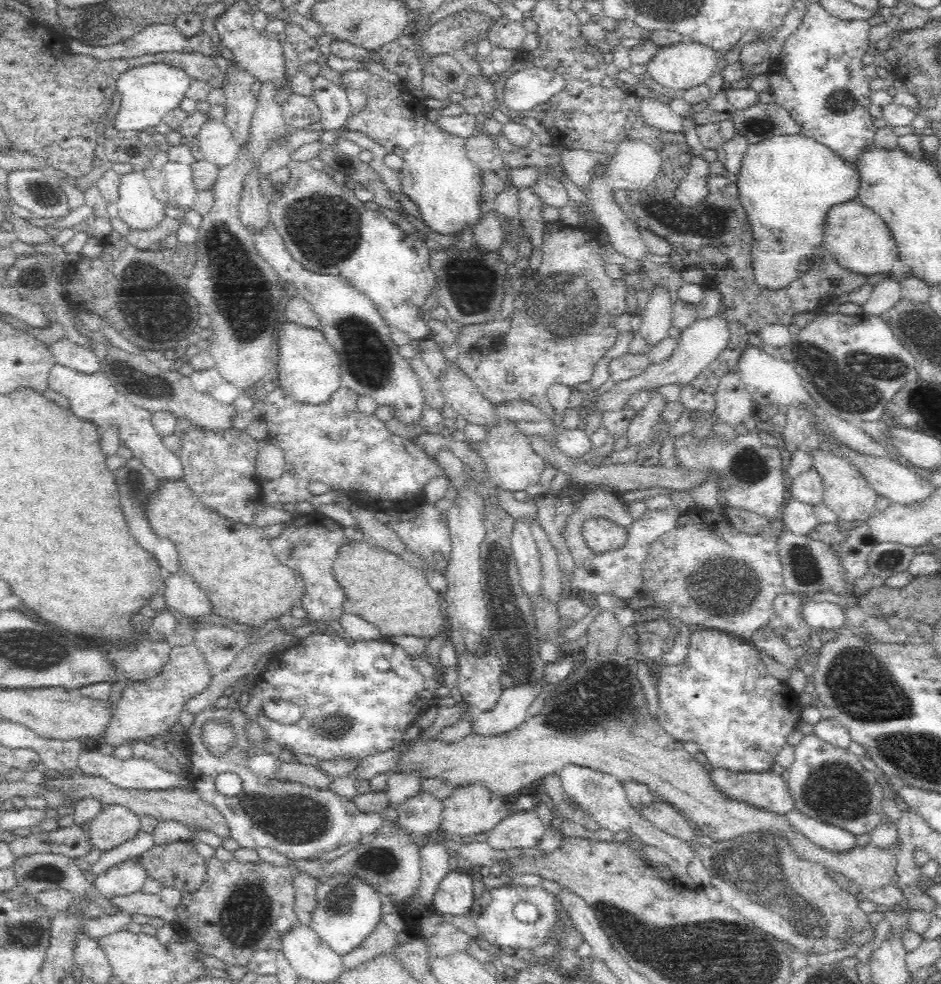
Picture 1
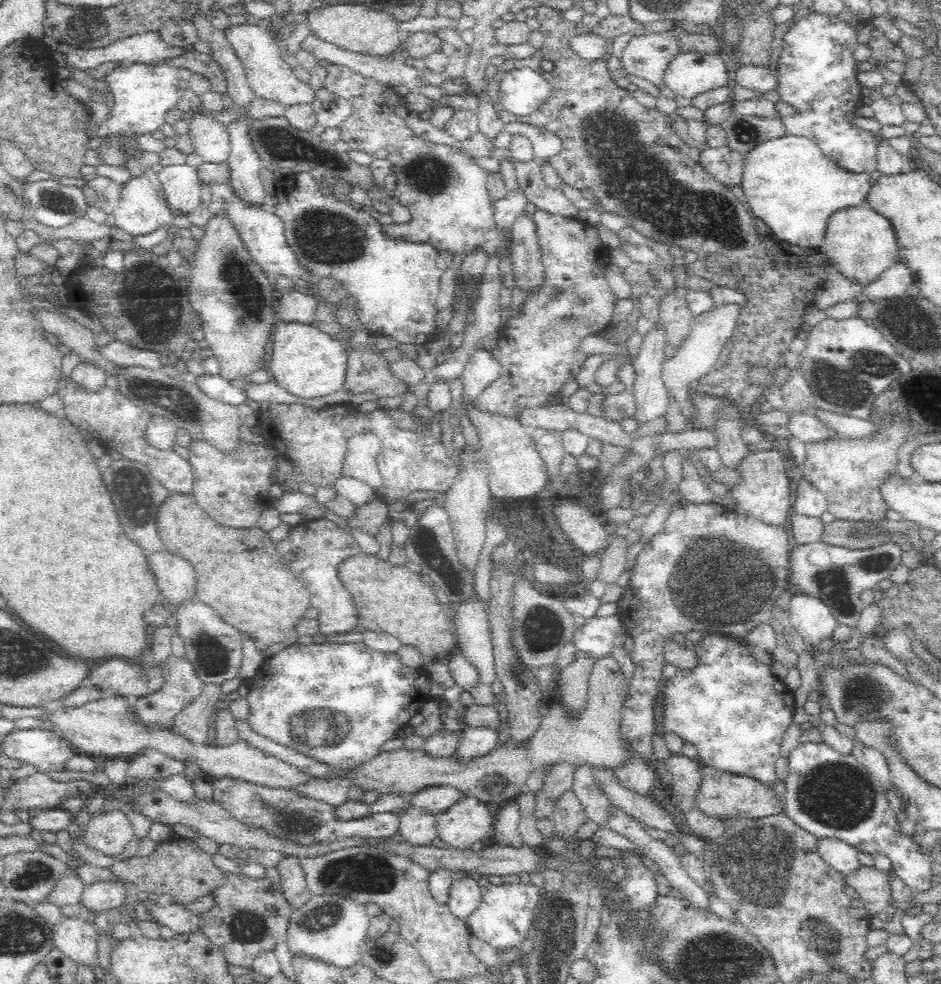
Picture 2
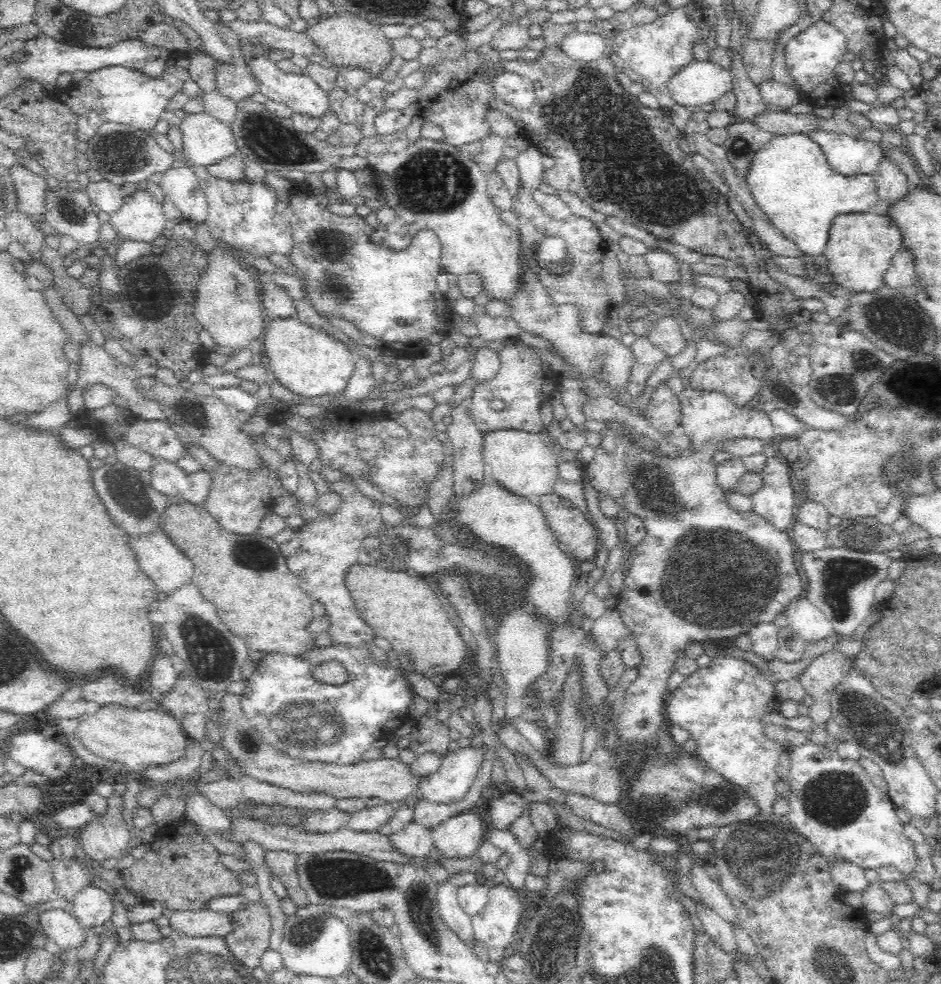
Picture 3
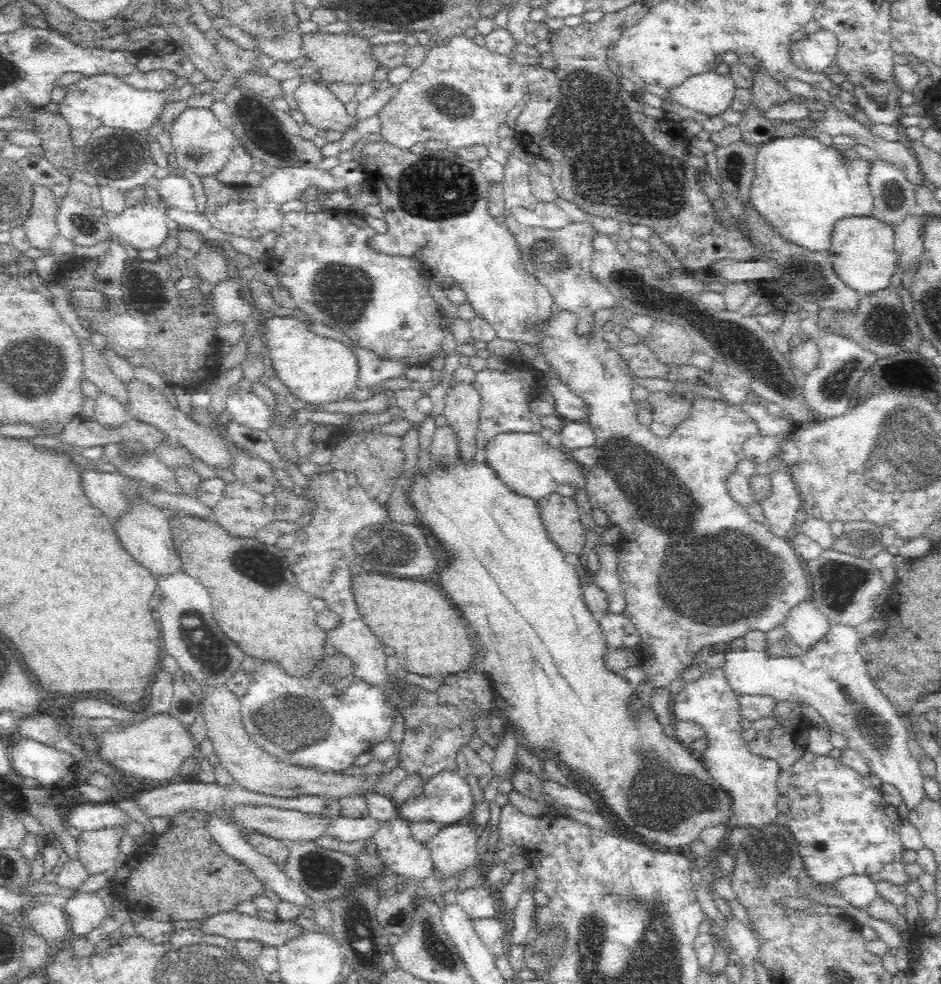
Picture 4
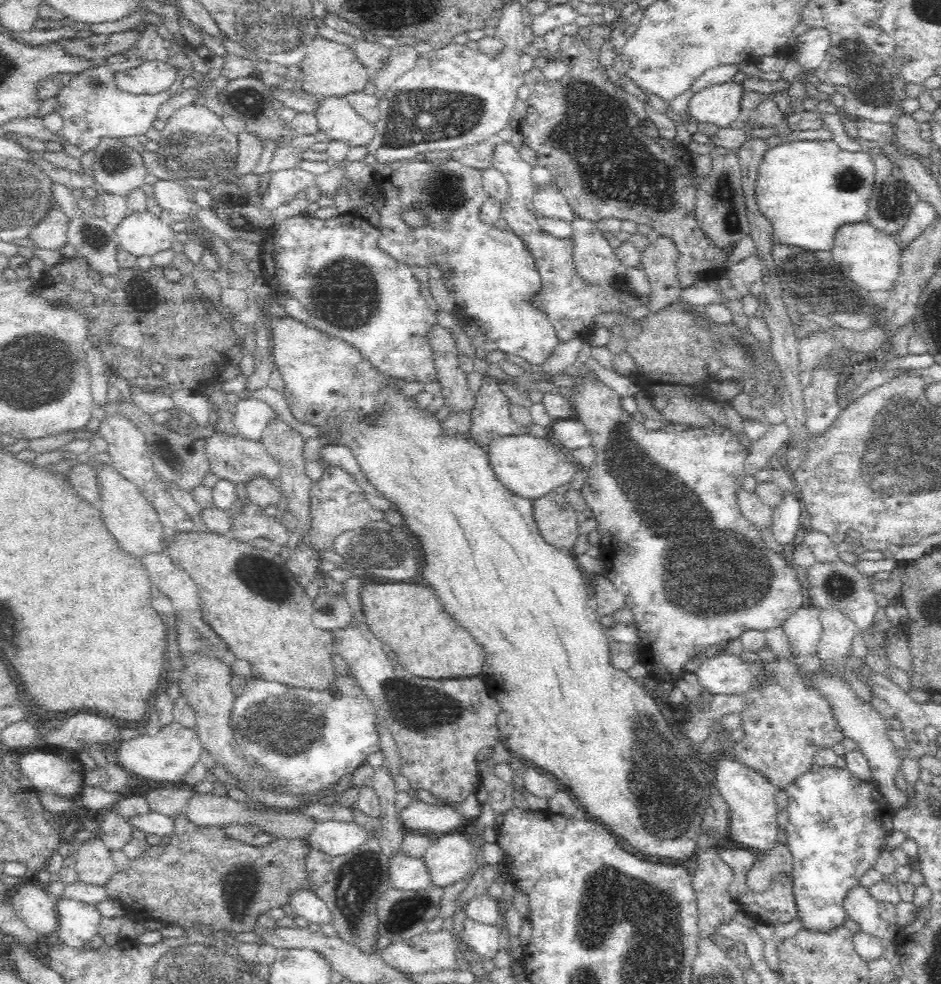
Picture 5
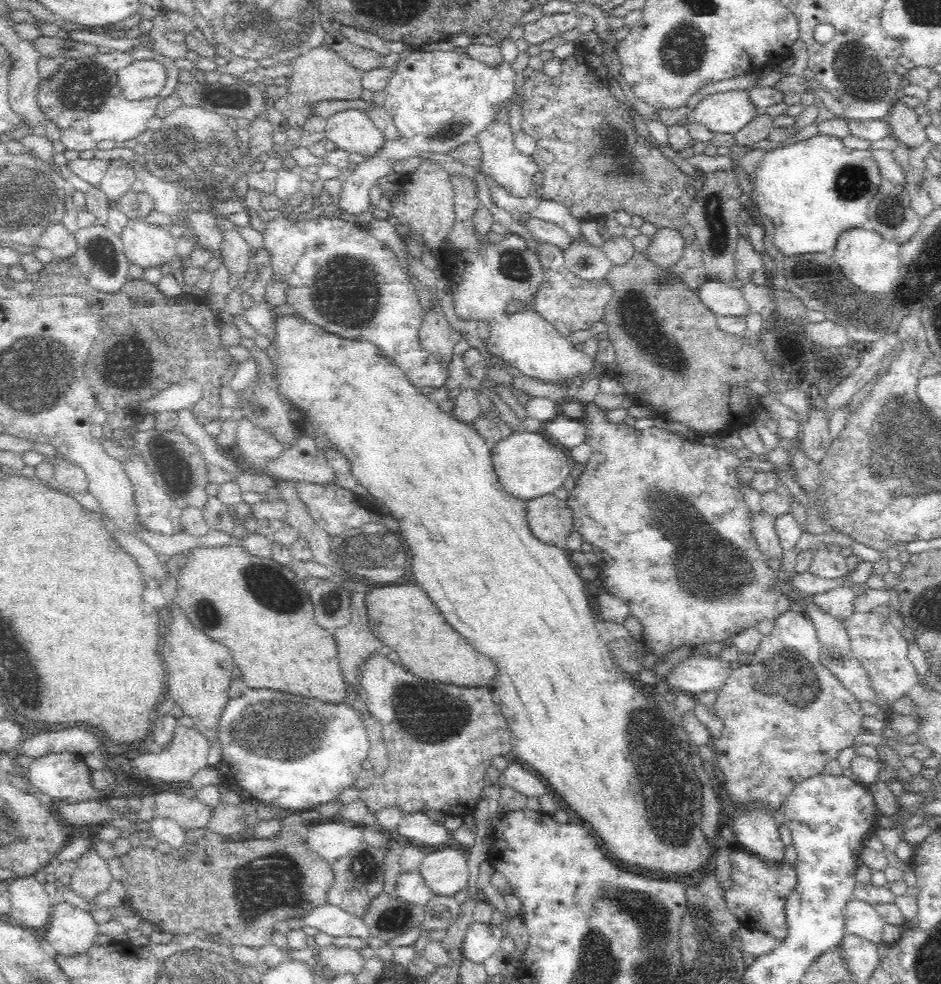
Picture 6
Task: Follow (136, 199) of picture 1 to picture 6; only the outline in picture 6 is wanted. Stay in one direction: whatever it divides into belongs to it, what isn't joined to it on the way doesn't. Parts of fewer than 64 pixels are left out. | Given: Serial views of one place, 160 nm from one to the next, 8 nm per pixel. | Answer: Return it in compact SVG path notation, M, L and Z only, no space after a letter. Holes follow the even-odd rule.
M143 216L129 219L120 237L129 262L142 270L158 268L158 266L170 262L177 253L177 238L170 235L167 227L150 224Z

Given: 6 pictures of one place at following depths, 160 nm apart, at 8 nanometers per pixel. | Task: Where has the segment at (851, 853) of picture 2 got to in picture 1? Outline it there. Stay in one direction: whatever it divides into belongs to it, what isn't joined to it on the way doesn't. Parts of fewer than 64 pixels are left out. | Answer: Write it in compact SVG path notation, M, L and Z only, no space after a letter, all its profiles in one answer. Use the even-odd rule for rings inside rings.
M796 809L785 814L789 824L802 833L814 846L819 846L832 854L852 852L857 846L856 837L831 824L808 818Z

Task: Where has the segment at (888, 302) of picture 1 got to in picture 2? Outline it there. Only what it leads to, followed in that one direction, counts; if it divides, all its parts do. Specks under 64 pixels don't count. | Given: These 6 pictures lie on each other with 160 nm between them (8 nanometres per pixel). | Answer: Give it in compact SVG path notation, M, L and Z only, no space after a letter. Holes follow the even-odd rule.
M897 260L870 287L864 287L863 293L868 299L887 299L905 295L908 286L913 284L911 271L902 260Z

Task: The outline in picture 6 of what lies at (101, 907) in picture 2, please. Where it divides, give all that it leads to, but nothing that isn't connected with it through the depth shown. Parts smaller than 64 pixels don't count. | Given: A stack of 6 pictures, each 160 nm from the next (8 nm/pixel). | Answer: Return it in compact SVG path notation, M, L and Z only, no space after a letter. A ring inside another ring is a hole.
M57 898L52 905L51 913L44 926L46 935L45 941L54 948L56 956L74 957L85 954L94 946L94 938L98 936L97 923L91 914L72 906L68 902Z

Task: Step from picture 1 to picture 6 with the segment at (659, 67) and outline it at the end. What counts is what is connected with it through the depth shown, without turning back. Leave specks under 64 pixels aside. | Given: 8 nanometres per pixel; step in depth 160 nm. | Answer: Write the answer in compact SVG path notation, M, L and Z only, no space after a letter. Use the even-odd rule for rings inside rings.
M728 90L706 95L694 108L690 118L714 135L734 135L743 130L763 111L750 100L746 90Z

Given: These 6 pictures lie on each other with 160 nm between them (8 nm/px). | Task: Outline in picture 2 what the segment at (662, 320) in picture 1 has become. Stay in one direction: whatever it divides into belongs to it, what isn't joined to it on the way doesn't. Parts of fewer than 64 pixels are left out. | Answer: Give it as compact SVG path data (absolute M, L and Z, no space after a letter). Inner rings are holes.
M654 326L642 340L639 352L632 361L635 368L632 395L637 406L633 418L638 423L666 414L669 404L669 391L662 378L663 352L666 348L663 332Z

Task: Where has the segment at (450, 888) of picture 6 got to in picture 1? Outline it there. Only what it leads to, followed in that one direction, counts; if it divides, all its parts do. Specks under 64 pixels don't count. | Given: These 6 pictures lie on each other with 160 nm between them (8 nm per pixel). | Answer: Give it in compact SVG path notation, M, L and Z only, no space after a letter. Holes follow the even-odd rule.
M480 784L455 788L454 792L448 798L444 798L441 803L443 806L440 828L442 834L447 837L450 837L450 834L455 834L464 838L465 841L470 840L473 836L478 836L478 834L490 832L510 814L509 805L500 796L482 788Z

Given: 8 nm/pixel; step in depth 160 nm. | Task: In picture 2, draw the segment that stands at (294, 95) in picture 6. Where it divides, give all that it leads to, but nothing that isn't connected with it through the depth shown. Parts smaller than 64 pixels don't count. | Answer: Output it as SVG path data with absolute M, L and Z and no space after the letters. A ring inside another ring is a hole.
M328 5L309 11L305 17L310 25L311 35L344 51L374 57L390 56L402 45L398 22L384 12L368 10L360 5Z

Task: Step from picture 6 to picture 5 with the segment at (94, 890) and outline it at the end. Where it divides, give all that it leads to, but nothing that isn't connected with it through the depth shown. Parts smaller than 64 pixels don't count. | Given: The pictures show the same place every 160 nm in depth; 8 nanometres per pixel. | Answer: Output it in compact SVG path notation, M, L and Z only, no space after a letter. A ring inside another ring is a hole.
M99 836L82 842L74 857L77 880L84 884L105 886L118 872L111 850Z

